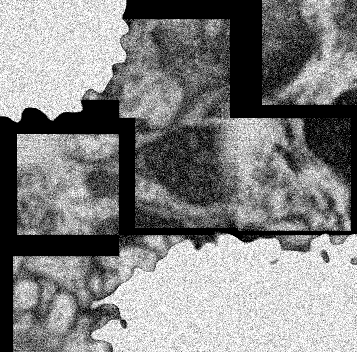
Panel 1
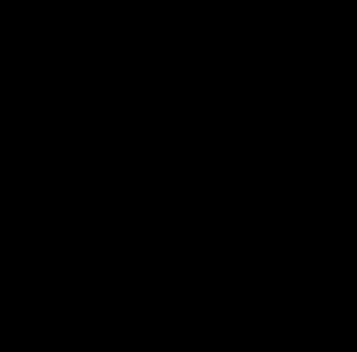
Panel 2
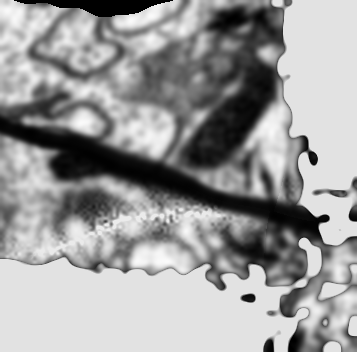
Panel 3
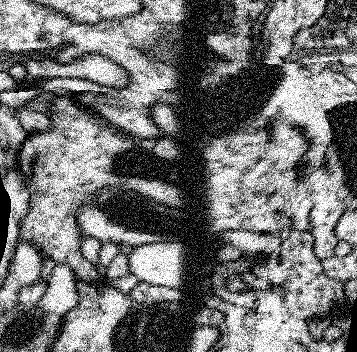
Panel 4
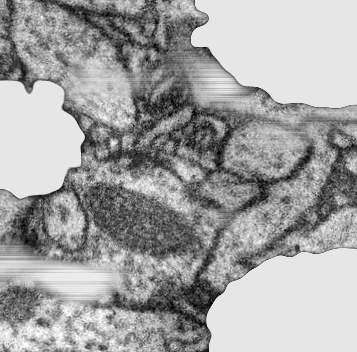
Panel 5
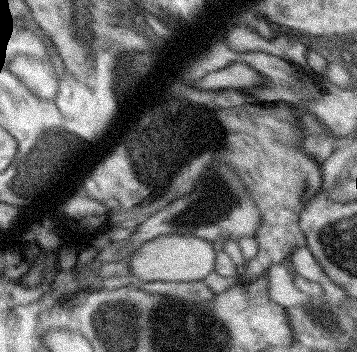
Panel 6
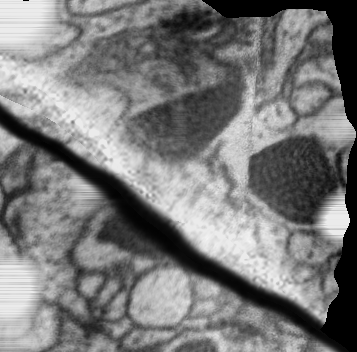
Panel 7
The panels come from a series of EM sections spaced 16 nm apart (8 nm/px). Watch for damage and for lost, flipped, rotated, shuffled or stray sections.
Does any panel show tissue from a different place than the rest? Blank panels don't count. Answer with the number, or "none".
5

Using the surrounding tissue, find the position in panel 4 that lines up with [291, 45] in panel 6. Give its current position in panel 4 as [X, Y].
[38, 65]

